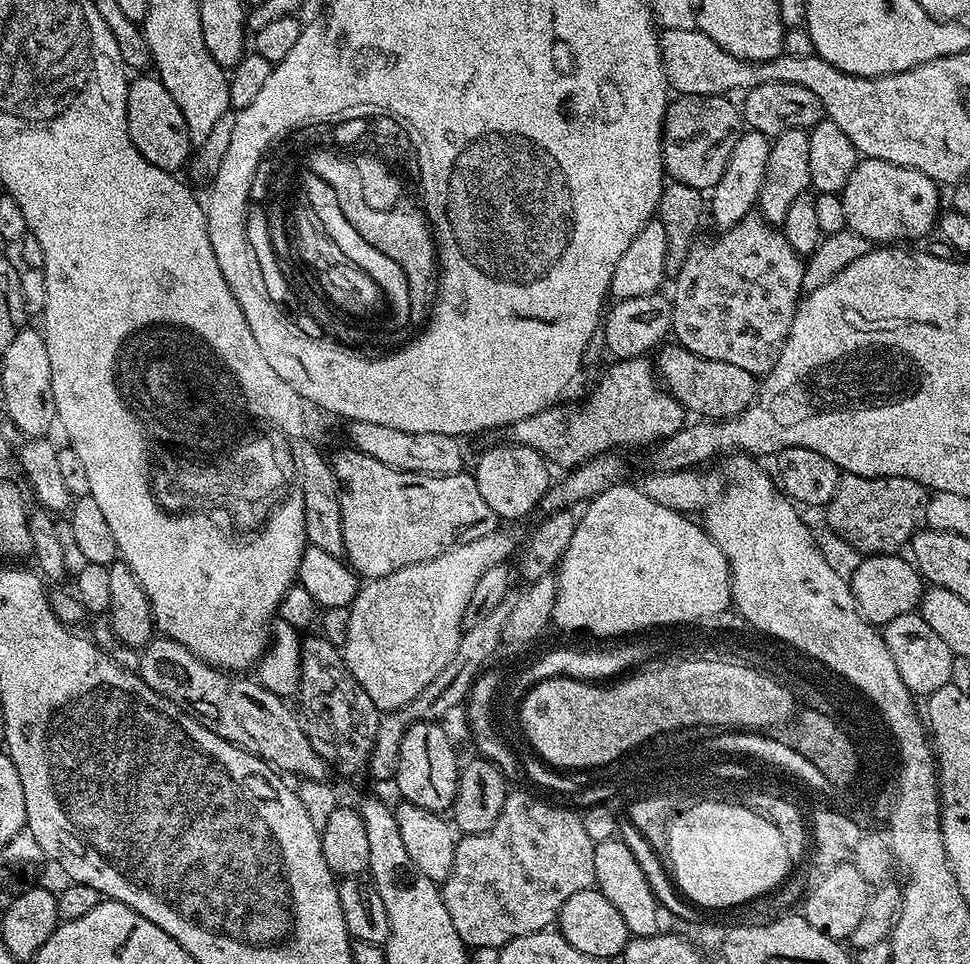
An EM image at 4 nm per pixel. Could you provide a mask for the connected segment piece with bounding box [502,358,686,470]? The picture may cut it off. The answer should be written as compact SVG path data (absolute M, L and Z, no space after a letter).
M651 359L616 360L613 365L613 368L601 378L600 385L593 390L592 397L584 405L557 403L530 418L522 418L509 424L503 429L502 436L505 436L503 439L509 444L532 448L553 465L561 464L561 469L571 470L585 464L590 458L607 452L636 448L639 444L651 445L663 437L674 435L679 428L684 427L686 423L684 407L662 390Z

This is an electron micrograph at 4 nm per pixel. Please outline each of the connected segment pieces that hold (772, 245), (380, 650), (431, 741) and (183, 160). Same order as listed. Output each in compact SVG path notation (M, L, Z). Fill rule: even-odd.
M750 214L742 218L733 228L725 228L717 240L708 240L705 244L693 243L682 270L674 277L676 289L670 292L672 301L672 331L675 343L702 358L718 362L731 362L733 366L742 366L750 370L757 378L767 376L768 371L778 362L782 346L790 334L798 301L802 296L802 274L804 260L786 242L779 227L770 226L759 214Z
M497 526L490 534L486 534L486 538L456 544L450 550L438 554L438 558L394 570L394 574L368 580L361 587L360 593L348 608L349 634L342 651L350 674L362 686L362 690L370 694L374 706L381 713L394 712L406 706L414 698L418 698L418 694L422 694L422 690L426 690L426 686L430 686L430 682L434 682L438 674L442 674L442 670L452 661L458 650L462 625L465 623L464 615L472 604L478 578L482 578L482 574L486 574L486 570L494 565L508 562L512 551L521 547L525 536L526 532L520 526Z
M425 722L408 727L398 750L394 785L400 791L401 801L420 806L422 810L444 814L451 809L456 797L462 764L456 761L456 748L440 726L436 722Z
M149 74L141 80L133 79L129 83L128 129L138 154L142 154L146 162L173 174L179 173L179 168L189 163L194 145L186 130L186 118L182 118L178 102L170 98L166 86L155 75Z

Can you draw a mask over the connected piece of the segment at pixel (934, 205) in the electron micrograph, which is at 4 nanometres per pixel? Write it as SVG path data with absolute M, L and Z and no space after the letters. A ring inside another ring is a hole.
M861 159L842 193L848 228L880 246L908 242L904 240L923 241L929 235L927 232L937 227L942 212L939 190L937 181L913 168L894 166L881 160Z

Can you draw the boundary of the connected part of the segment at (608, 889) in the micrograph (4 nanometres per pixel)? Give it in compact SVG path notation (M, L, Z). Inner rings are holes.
M613 838L596 845L594 850L595 887L602 890L604 897L614 905L614 910L618 910L618 914L622 914L622 918L632 936L655 936L657 933L652 928L652 920L662 920L662 910L656 905L655 894L647 888L648 876L644 873L644 868L640 865L640 860L636 857L635 850L626 841L620 839Z

